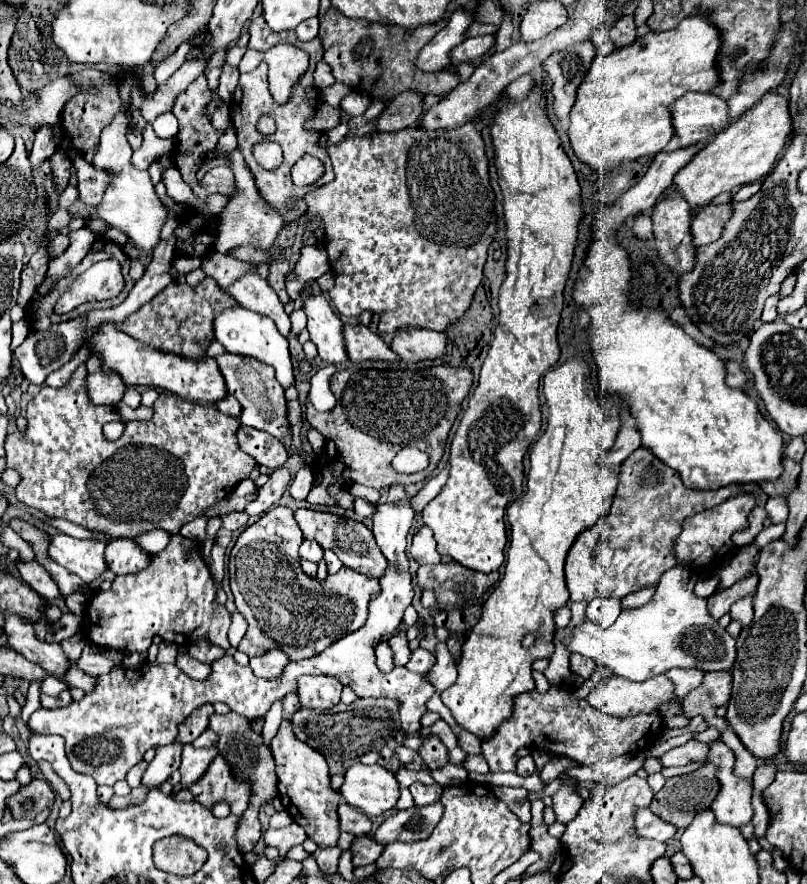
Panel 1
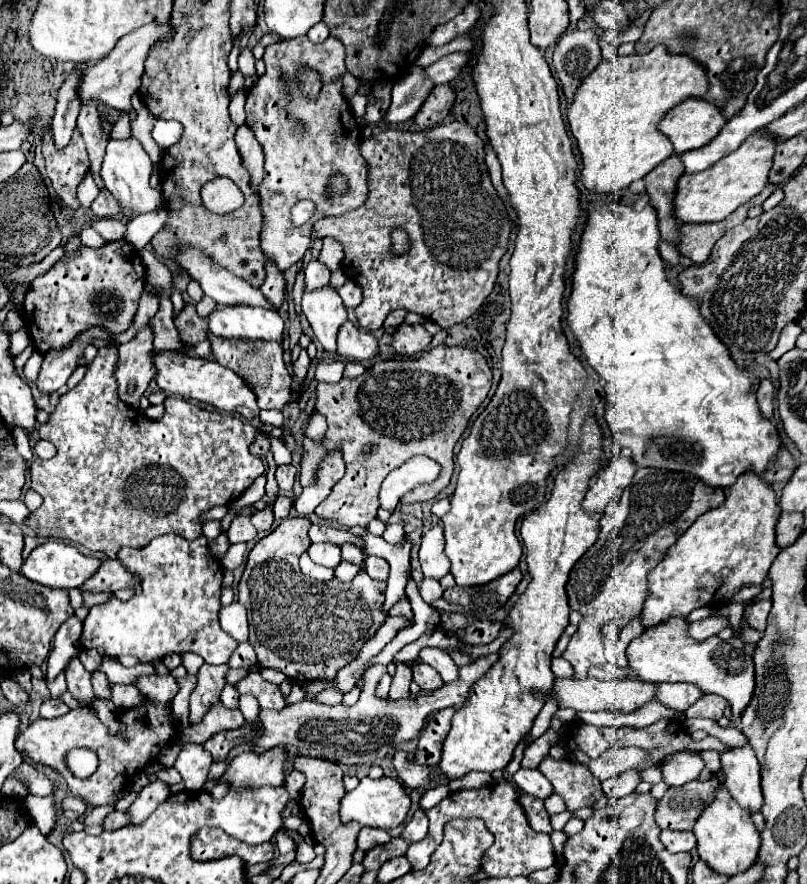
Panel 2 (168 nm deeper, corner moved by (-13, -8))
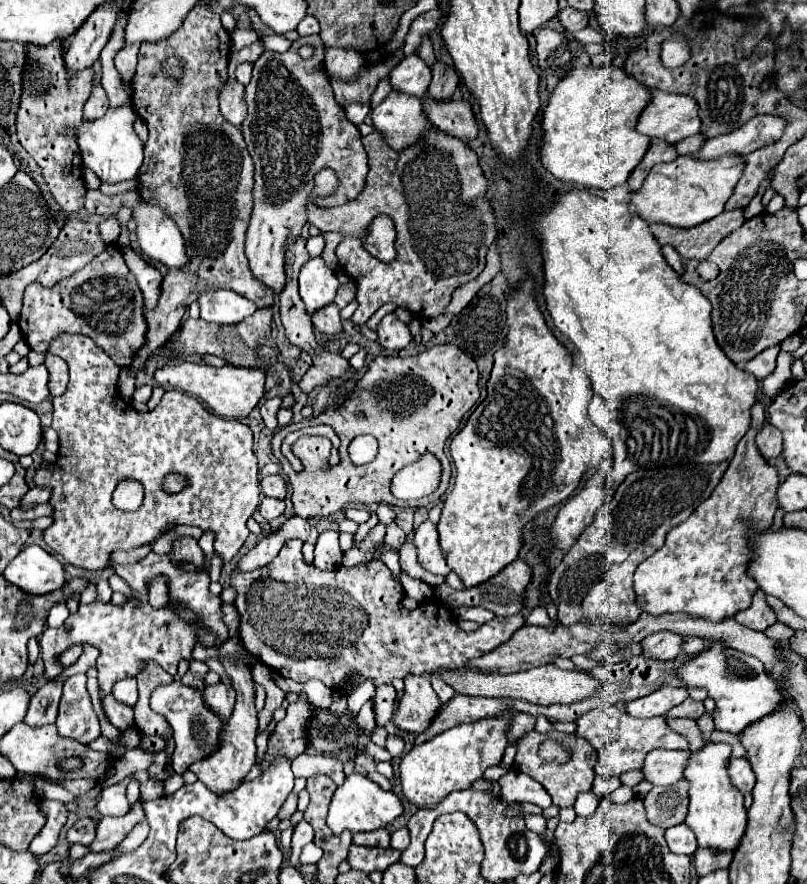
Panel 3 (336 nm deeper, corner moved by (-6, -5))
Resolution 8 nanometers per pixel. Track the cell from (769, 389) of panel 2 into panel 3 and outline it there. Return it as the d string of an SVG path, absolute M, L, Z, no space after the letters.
M756 402L752 406L752 426L740 440L730 468L714 488L712 496L702 502L678 528L670 530L664 546L636 568L636 602L644 612L652 616L684 612L692 618L722 622L726 618L734 618L740 610L750 608L758 586L746 574L750 560L746 522L758 530L772 524L778 508L776 492L780 486L776 468L762 458L754 442L754 436L764 422L764 406Z

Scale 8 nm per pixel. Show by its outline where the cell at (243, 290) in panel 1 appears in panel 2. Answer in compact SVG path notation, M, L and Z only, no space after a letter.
M181 249L177 255L177 263L181 269L185 269L195 281L199 281L203 293L211 297L217 305L251 305L251 307L263 307L269 311L277 311L273 303L267 301L267 297L261 293L261 289L255 289L245 279L235 277L227 269L213 263L205 253L199 249Z

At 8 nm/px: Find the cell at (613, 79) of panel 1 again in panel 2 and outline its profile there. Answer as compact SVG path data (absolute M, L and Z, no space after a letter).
M657 45L655 49L643 55L617 55L611 61L601 61L595 73L591 73L583 81L581 89L577 89L577 97L567 113L569 129L577 139L577 147L583 159L583 185L595 193L615 193L627 189L633 181L643 179L649 171L653 171L659 163L663 163L675 153L669 137L665 137L657 129L665 113L687 99L703 97L707 91L709 79L705 67L689 55L671 55L663 45Z

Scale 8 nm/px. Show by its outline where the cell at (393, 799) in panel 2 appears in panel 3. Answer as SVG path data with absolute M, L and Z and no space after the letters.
M350 774L350 776L346 776L344 784L336 788L336 792L332 796L326 824L334 834L342 834L344 830L350 830L352 834L372 832L372 830L384 828L400 814L402 814L402 802L394 792L384 792L378 784L374 784L372 780L368 780L362 774Z

